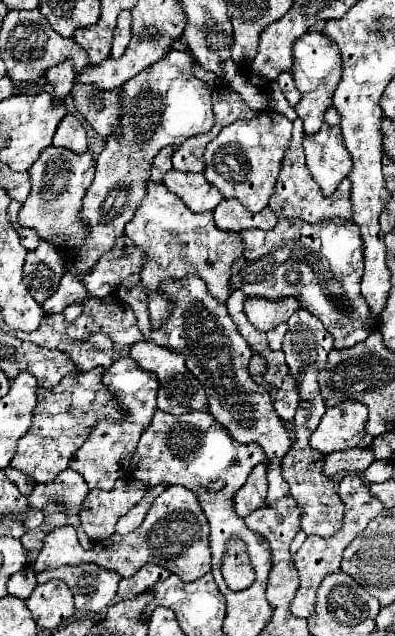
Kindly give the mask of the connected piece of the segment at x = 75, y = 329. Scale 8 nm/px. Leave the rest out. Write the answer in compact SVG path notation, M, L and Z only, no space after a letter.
M117 294L107 298L87 298L81 316L67 328L69 338L75 340L83 340L91 332L107 334L117 346L131 346L143 340L133 310Z

